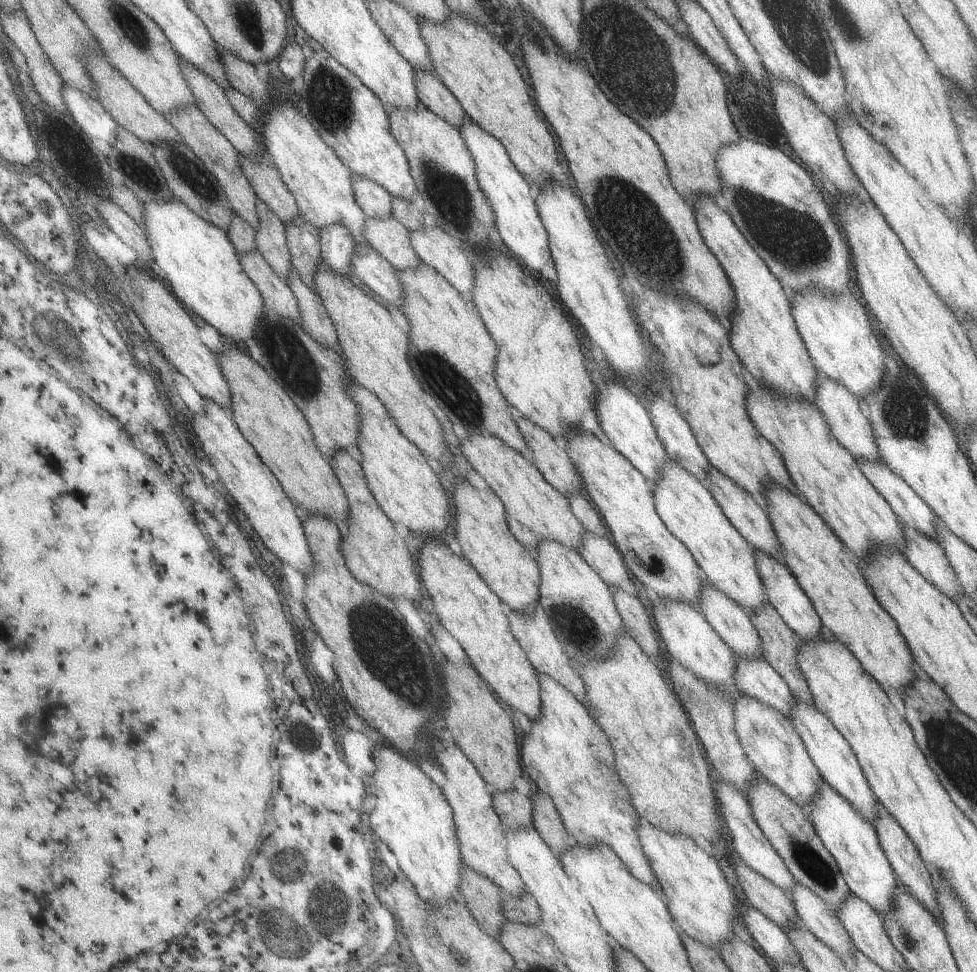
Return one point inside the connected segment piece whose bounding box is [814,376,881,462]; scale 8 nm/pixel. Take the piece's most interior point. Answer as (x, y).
(841, 408)

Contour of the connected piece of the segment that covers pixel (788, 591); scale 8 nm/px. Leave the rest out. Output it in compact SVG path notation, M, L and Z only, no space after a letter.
M755 550L755 567L761 578L766 600L796 633L796 636L802 641L807 641L822 635L821 620L788 567L780 561L775 561L774 557L758 550Z

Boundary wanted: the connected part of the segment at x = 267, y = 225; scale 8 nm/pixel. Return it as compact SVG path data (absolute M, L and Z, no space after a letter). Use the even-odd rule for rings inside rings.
M260 199L257 200L258 226L255 248L281 278L292 271L291 256L286 244L285 224Z

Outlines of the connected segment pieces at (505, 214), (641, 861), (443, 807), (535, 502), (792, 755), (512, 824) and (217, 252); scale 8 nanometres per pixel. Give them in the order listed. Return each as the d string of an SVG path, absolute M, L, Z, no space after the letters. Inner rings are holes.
M467 119L459 126L459 131L462 133L466 148L474 159L478 186L487 196L492 207L495 225L502 242L514 254L515 260L520 266L526 268L528 272L532 272L536 277L542 276L542 268L548 264L553 265L553 260L548 235L535 203L538 188L532 186L525 176L518 172L502 143L490 136L490 133L480 128L478 124Z
M537 672L537 677L541 688L541 711L537 719L531 720L529 731L523 736L519 748L525 776L534 780L540 792L551 796L565 829L577 842L576 845L587 847L600 843L609 846L632 876L646 884L660 887L648 859L644 856L637 833L639 815L629 801L628 791L615 771L610 741L590 716L586 706L564 688L564 685L558 684L558 681L544 673Z
M376 736L372 751L374 771L369 786L376 796L374 809L367 814L368 826L374 831L376 839L383 841L396 855L400 870L414 885L416 892L431 903L445 903L448 899L458 899L458 883L461 866L461 854L453 819L453 810L444 796L443 790L419 767L417 759L408 758L396 748Z
M468 433L465 440L460 440L460 452L502 501L507 527L516 540L533 553L540 541L549 540L577 550L586 530L572 514L567 496L548 484L540 471L522 453L495 436L474 433Z
M748 695L738 696L733 715L737 737L756 774L795 800L808 818L809 804L817 795L822 778L792 721L778 709Z
M516 789L509 791L493 791L493 809L500 817L506 830L532 827L532 807L530 798L518 793Z
M175 197L147 202L142 208L143 229L154 254L156 277L172 286L186 309L245 349L246 339L253 338L254 325L265 308L259 290L242 270L227 232L200 218Z

